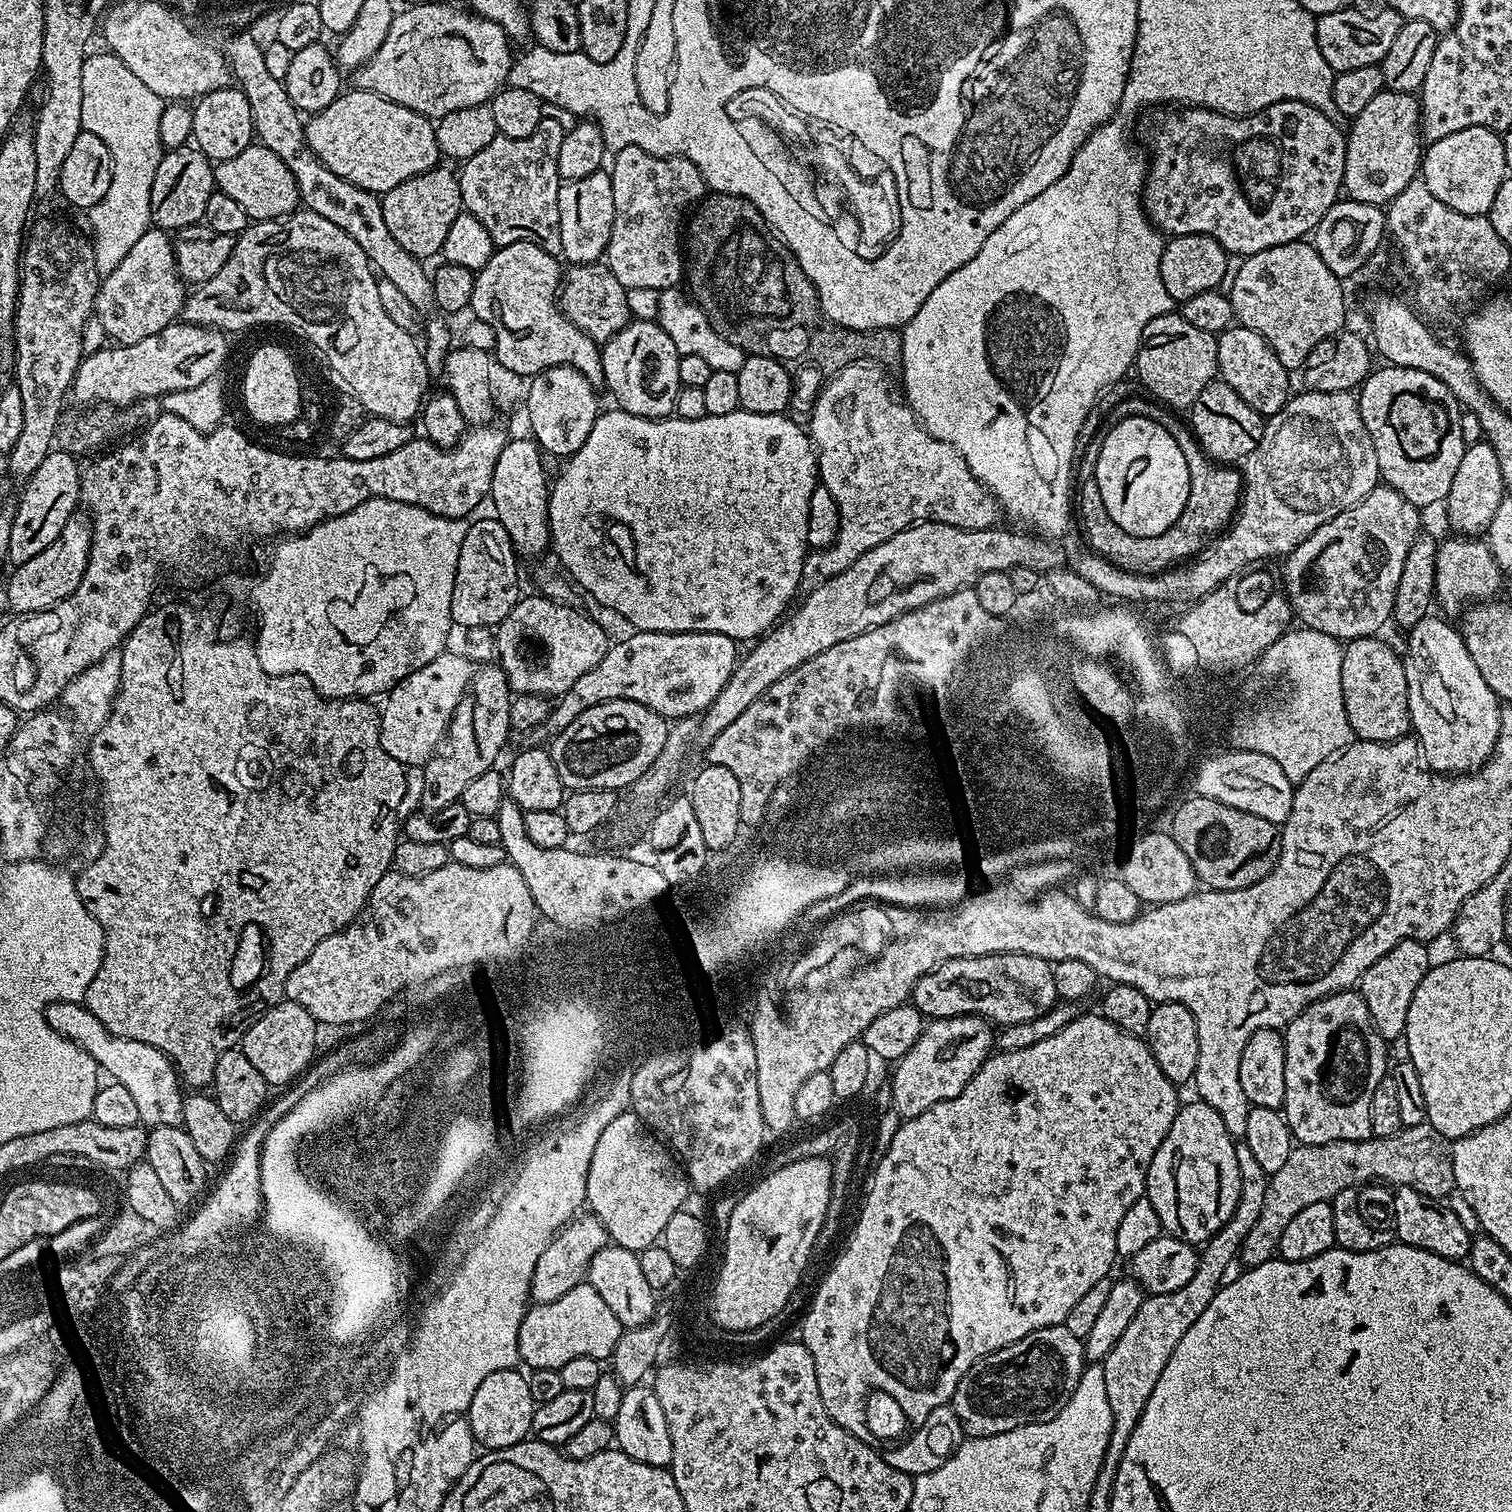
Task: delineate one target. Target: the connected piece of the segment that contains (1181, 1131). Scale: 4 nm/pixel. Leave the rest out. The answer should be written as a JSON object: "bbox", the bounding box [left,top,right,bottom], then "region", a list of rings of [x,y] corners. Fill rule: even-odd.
{"bbox":[1146,1100,1240,1246],"region":[[[1203,1100],[1181,1103],[1174,1122],[1162,1138],[1162,1146],[1146,1174],[1146,1199],[1158,1213],[1158,1222],[1167,1235],[1193,1246],[1203,1245],[1234,1214],[1240,1204],[1237,1141],[1218,1118],[1218,1110]]]}

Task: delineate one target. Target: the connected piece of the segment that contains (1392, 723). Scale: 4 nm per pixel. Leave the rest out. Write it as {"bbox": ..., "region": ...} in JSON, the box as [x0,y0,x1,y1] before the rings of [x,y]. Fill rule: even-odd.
{"bbox":[1342,636,1412,743],"region":[[[1376,636],[1360,637],[1344,644],[1342,694],[1346,714],[1356,740],[1386,743],[1409,735],[1412,727],[1407,702],[1404,662],[1399,651]]]}

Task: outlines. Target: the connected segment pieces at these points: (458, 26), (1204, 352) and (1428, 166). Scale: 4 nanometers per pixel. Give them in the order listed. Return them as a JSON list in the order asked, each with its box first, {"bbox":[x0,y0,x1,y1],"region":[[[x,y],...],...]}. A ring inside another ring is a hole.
[{"bbox":[355,4,514,118],"region":[[[416,4],[413,8],[406,9],[405,12],[397,11],[395,15],[393,15],[390,34],[386,34],[386,42],[382,42],[382,46],[378,46],[378,50],[366,61],[362,68],[355,69],[355,87],[365,92],[378,94],[382,98],[386,98],[398,106],[406,106],[410,110],[414,110],[423,116],[439,118],[446,114],[450,114],[454,110],[462,110],[466,106],[488,104],[508,79],[508,71],[510,70],[510,66],[514,59],[514,51],[512,52],[511,46],[513,47],[510,43],[510,38],[504,33],[502,26],[498,26],[489,20],[483,20],[483,18],[476,15],[475,12],[467,11],[460,6],[455,8],[452,4]]]},{"bbox":[1134,310,1217,410],"region":[[[1172,310],[1151,320],[1144,327],[1144,334],[1136,350],[1134,372],[1140,375],[1141,382],[1153,392],[1151,395],[1161,405],[1172,410],[1191,409],[1194,398],[1202,394],[1211,380],[1217,379],[1217,337],[1206,330],[1198,330],[1198,326],[1190,326],[1184,316]]]},{"bbox":[1422,126,1509,216],"region":[[[1470,126],[1470,130],[1458,130],[1458,134],[1431,141],[1422,156],[1422,179],[1430,186],[1430,194],[1438,202],[1446,202],[1450,210],[1458,210],[1458,214],[1487,216],[1490,206],[1494,206],[1498,186],[1502,186],[1509,172],[1501,133],[1482,126]]]}]

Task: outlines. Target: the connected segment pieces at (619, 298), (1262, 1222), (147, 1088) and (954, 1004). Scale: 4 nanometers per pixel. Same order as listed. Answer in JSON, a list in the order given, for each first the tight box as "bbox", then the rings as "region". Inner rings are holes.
[{"bbox":[558,263,630,342],"region":[[[607,263],[573,264],[563,273],[558,293],[560,311],[574,326],[578,326],[590,339],[603,342],[614,338],[630,323],[628,316],[629,289],[614,278]],[[569,271],[569,272],[568,272]]]},{"bbox":[1239,1122,1456,1268],"region":[[[1425,1122],[1403,1127],[1395,1136],[1374,1136],[1367,1140],[1339,1140],[1325,1144],[1300,1144],[1293,1147],[1282,1170],[1271,1173],[1266,1186],[1262,1214],[1254,1222],[1254,1230],[1246,1234],[1240,1247],[1239,1263],[1253,1268],[1277,1255],[1282,1230],[1298,1210],[1314,1206],[1314,1202],[1330,1202],[1342,1190],[1383,1182],[1388,1186],[1407,1186],[1435,1200],[1444,1200],[1456,1191],[1454,1162],[1449,1141]]]},{"bbox":[44,1002,186,1127],"region":[[[80,1002],[51,1004],[45,1008],[44,1017],[51,1028],[58,1030],[58,1034],[69,1036],[79,1048],[84,1048],[90,1054],[90,1058],[94,1058],[97,1066],[112,1075],[109,1077],[115,1083],[130,1090],[134,1102],[138,1105],[140,1119],[145,1125],[161,1127],[183,1125],[186,1092],[182,1087],[182,1077],[176,1071],[171,1056],[146,1042],[123,1040],[110,1034],[110,1030],[106,1030],[106,1026],[102,1026],[102,1022],[98,1022],[98,1018],[94,1018],[94,1014],[90,1014],[87,1006]]]},{"bbox":[910,952,1058,1026],"region":[[[1017,952],[947,960],[914,986],[910,1003],[925,1018],[982,1016],[996,1026],[1030,1022],[1058,1002],[1052,970],[1049,961]]]}]

